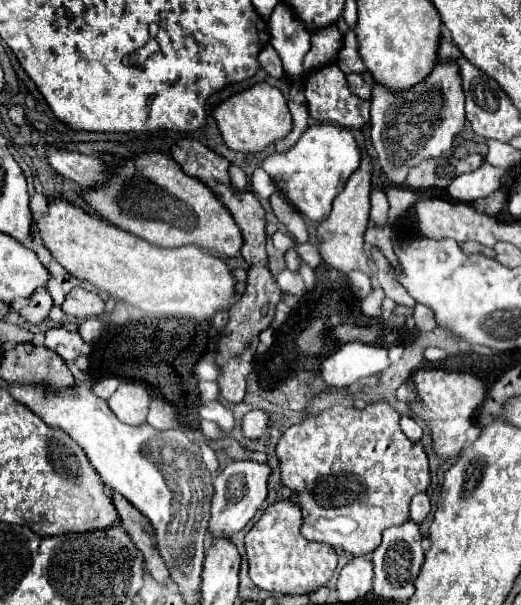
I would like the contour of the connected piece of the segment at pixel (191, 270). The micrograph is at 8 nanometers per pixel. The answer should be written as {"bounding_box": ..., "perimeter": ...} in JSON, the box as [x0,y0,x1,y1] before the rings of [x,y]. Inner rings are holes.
{"bounding_box":[36,199,236,321],"perimeter":[[[56,199],[48,205],[48,215],[40,217],[36,221],[38,233],[42,235],[44,245],[52,253],[52,257],[68,269],[68,273],[76,275],[78,279],[84,279],[92,283],[96,289],[106,291],[114,297],[120,297],[122,301],[134,305],[140,311],[152,313],[156,317],[182,317],[182,319],[194,319],[194,321],[212,321],[212,317],[220,311],[228,311],[232,301],[236,299],[236,279],[226,265],[224,259],[202,251],[196,245],[176,247],[176,249],[164,249],[150,245],[148,241],[126,233],[110,223],[104,223],[96,215],[90,215],[82,209],[76,209],[64,199]]]}

